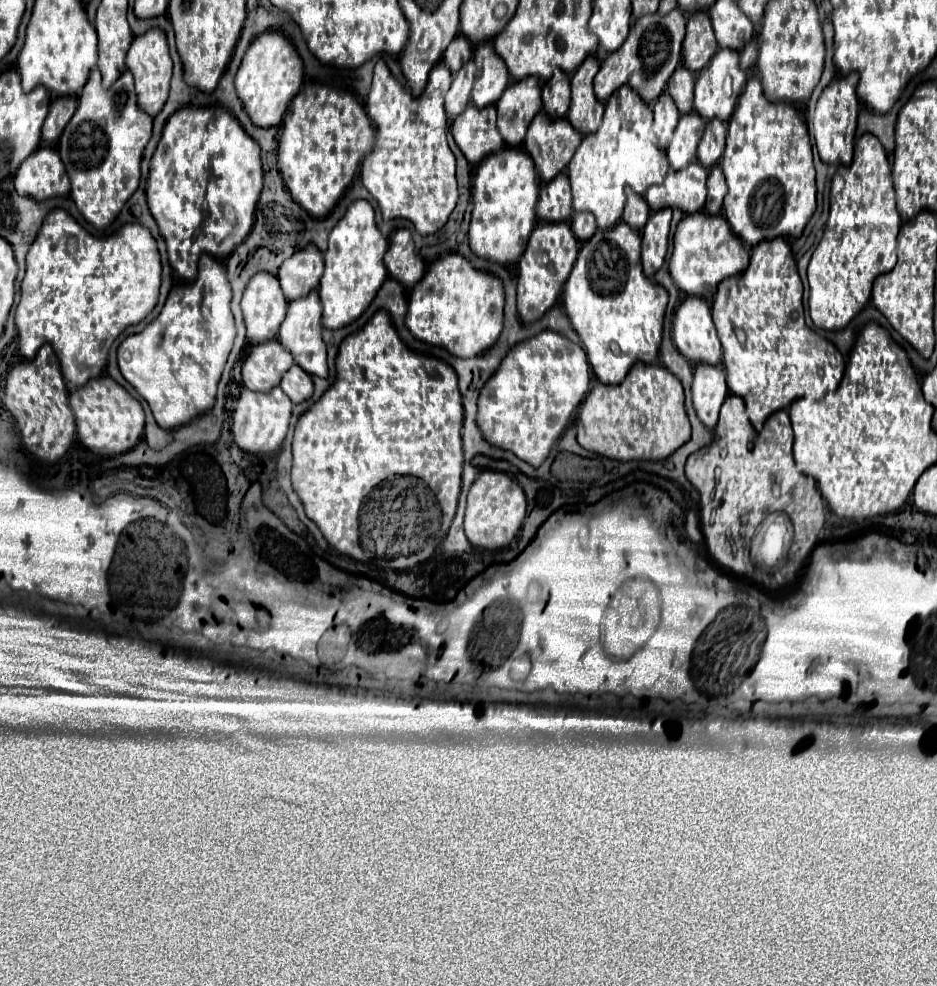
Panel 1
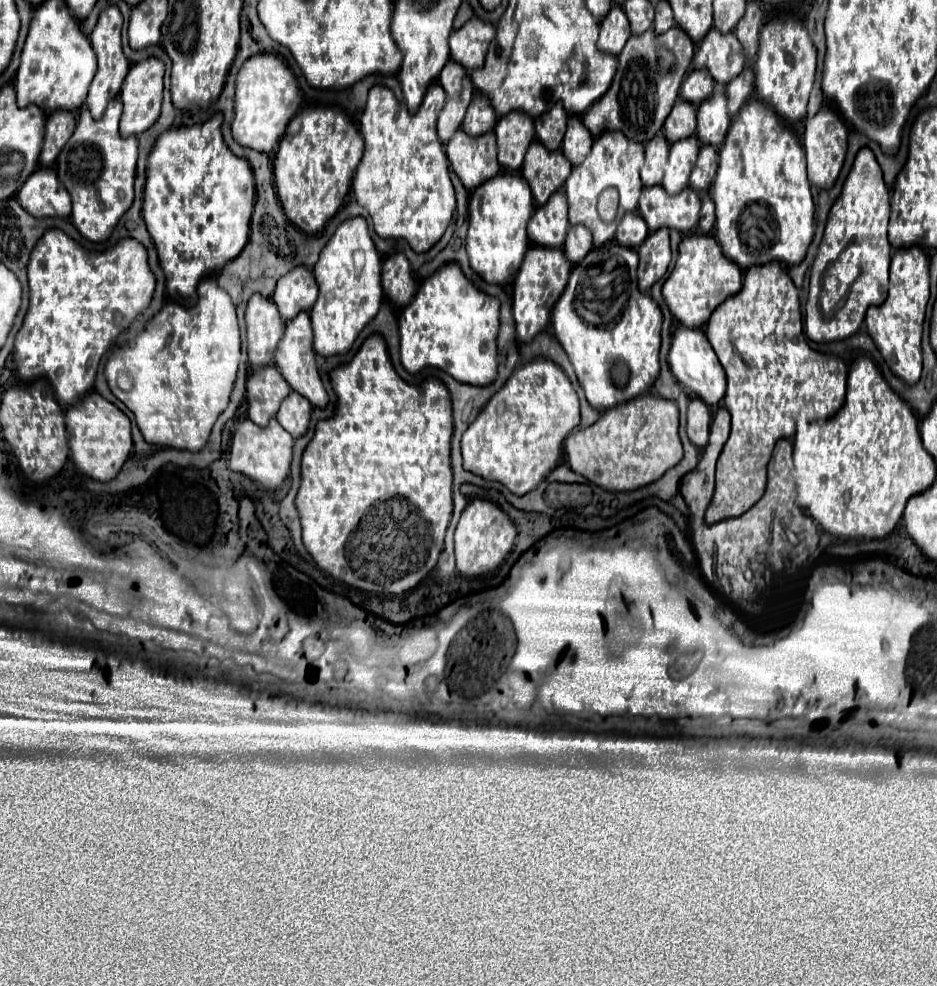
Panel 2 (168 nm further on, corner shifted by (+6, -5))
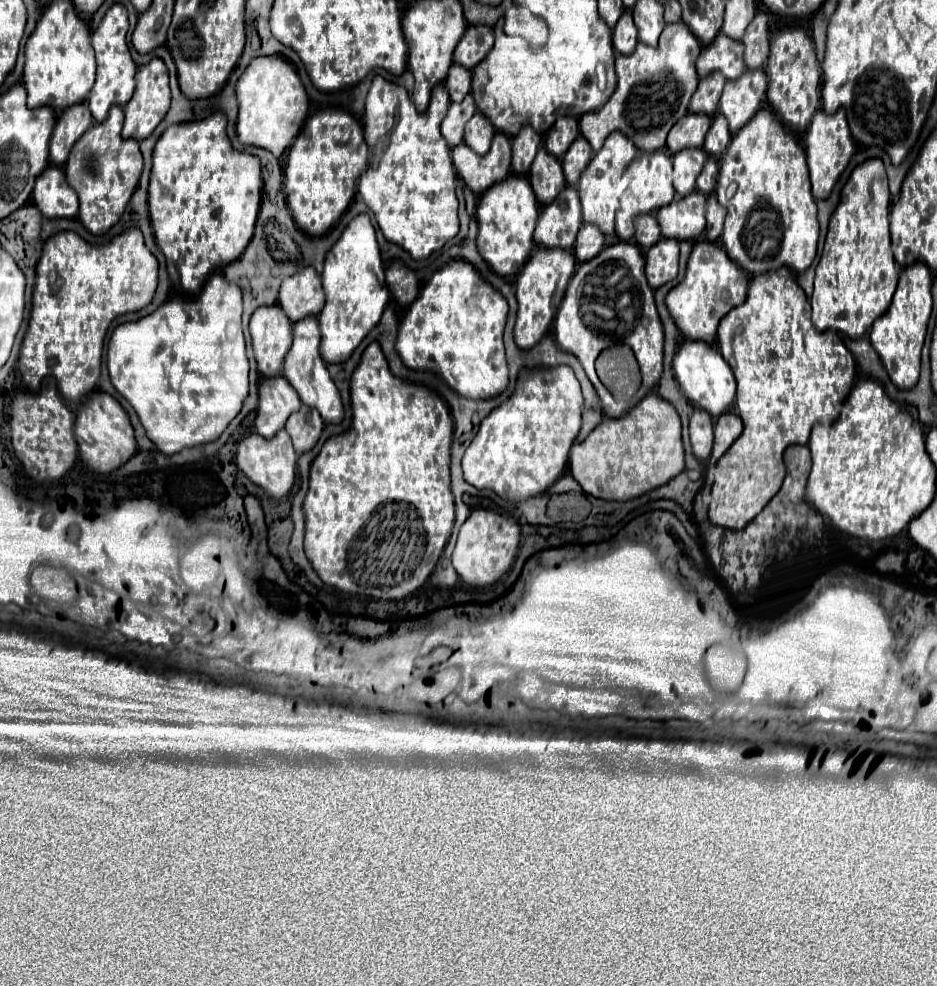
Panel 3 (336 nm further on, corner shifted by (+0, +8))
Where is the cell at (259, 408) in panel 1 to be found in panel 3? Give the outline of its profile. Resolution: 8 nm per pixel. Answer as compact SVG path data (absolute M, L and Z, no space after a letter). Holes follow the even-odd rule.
M279 430L273 438L263 438L257 432L247 434L237 444L235 462L237 462L239 470L243 470L255 484L259 484L267 494L271 494L275 498L285 496L291 490L293 482L295 482L297 452L295 452L293 442L291 442L291 438L289 438L289 434L285 430Z

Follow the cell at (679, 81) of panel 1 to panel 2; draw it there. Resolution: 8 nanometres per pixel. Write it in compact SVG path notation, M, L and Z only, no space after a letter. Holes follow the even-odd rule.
M677 99L671 115L667 117L667 121L663 125L663 133L667 135L667 141L673 143L675 139L693 135L695 127L697 127L697 109L691 107L691 103Z

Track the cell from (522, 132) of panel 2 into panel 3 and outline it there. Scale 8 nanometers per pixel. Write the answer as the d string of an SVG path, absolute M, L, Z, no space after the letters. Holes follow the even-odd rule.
M531 124L521 126L519 134L515 134L511 138L513 172L515 174L527 174L529 172L529 166L531 166L539 146L541 146L541 134L537 134Z

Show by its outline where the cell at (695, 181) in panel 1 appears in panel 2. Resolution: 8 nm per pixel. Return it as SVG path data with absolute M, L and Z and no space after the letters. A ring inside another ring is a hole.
M657 185L643 189L639 197L639 213L647 221L651 233L667 227L687 235L697 227L699 211L701 199L699 193L691 187L683 189L677 195L667 195L665 189Z

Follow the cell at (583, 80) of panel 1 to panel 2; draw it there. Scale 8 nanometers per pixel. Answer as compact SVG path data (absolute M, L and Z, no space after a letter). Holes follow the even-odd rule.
M575 115L569 117L569 125L567 125L567 133L565 133L561 151L567 157L567 161L573 163L573 167L579 165L587 157L591 143L593 143L593 137L581 123L581 117L575 117Z

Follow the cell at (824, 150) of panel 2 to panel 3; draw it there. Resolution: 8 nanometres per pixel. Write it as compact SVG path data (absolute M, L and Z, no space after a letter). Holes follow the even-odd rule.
M843 108L834 114L827 114L825 110L817 110L817 114L813 116L809 128L807 128L807 138L805 138L805 152L807 152L807 166L809 166L809 174L811 174L811 190L815 198L827 198L837 182L837 178L841 176L841 172L845 170L845 166L849 164L849 158L855 152L855 140L851 136L849 124L847 124L846 112Z

